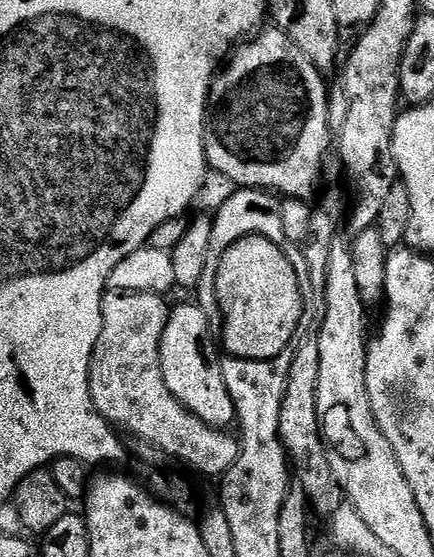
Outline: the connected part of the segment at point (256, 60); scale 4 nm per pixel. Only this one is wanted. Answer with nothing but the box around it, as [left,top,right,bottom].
[206,29,328,200]

